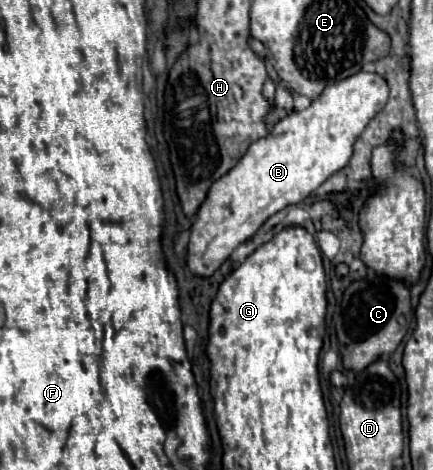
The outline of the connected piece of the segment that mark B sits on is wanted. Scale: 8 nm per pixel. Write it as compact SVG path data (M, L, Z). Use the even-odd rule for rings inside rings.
M356 73L344 81L338 81L322 91L318 99L304 111L292 111L284 119L280 119L268 137L250 143L248 151L242 155L238 165L224 177L212 183L206 201L200 205L196 213L196 221L190 229L188 241L188 269L196 277L210 277L220 265L230 257L230 253L250 239L258 227L274 213L284 209L286 205L294 205L304 201L312 191L316 191L330 175L340 171L352 157L352 145L356 137L364 131L370 119L386 105L388 101L388 85L376 73Z

